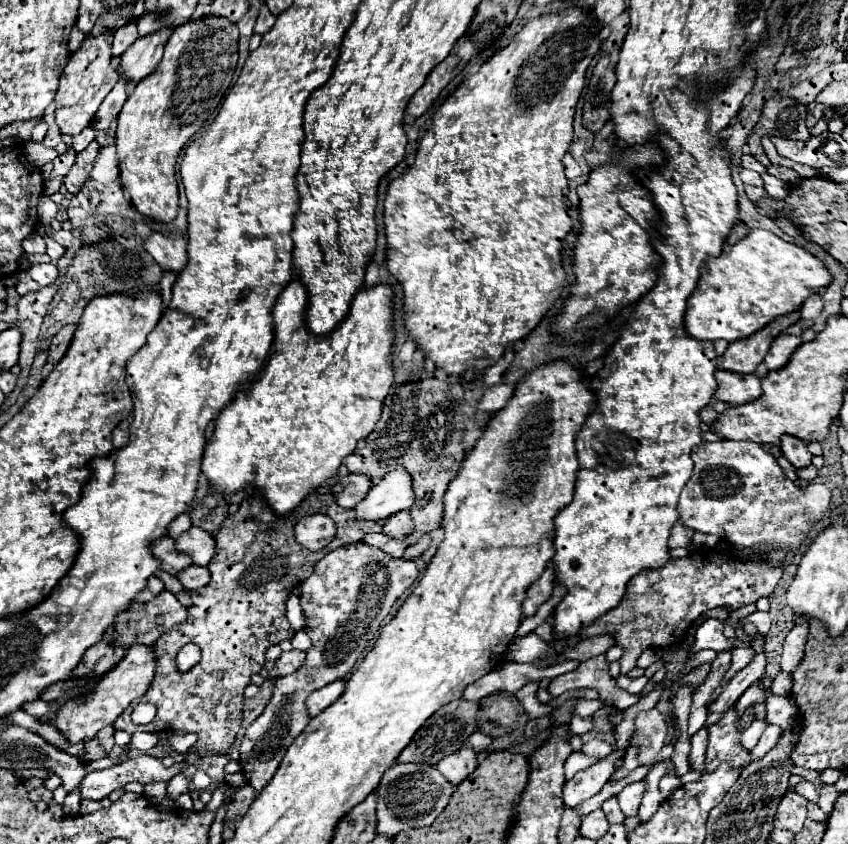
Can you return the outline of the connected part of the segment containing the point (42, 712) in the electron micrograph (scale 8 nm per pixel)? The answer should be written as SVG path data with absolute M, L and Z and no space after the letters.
M36 700L36 704L28 704L26 712L28 712L28 714L32 714L32 716L46 716L46 714L50 712L50 708L58 706L58 702L60 702L60 700L56 700L56 702L44 702L44 700Z

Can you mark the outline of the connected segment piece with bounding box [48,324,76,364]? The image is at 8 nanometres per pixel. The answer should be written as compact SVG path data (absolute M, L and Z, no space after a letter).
M68 324L68 326L64 326L64 328L52 338L50 356L48 356L48 362L50 362L50 364L58 364L58 362L60 362L60 358L66 354L66 350L68 350L68 346L70 346L70 342L72 342L74 332L76 332L76 326Z

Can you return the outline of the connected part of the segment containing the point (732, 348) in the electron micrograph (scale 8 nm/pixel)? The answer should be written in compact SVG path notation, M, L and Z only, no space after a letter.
M800 310L772 320L760 332L744 340L732 342L722 356L722 368L728 368L730 372L744 372L744 374L754 372L758 364L764 360L764 356L768 354L772 340L798 320L800 320Z

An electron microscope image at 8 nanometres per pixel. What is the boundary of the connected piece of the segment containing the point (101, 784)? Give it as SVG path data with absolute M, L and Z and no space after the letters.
M138 754L113 765L106 770L90 772L80 784L80 796L90 800L102 800L112 790L118 790L131 782L166 782L180 772L178 766L166 768L160 758Z

